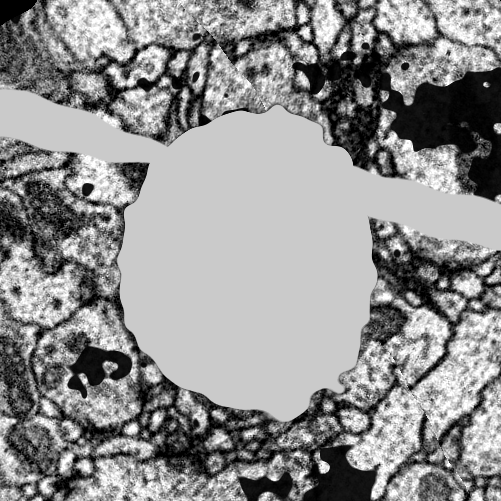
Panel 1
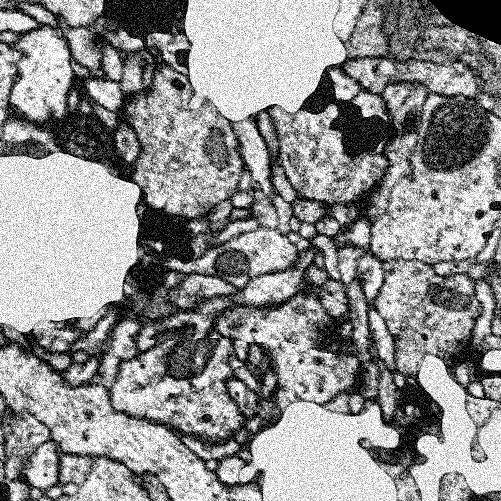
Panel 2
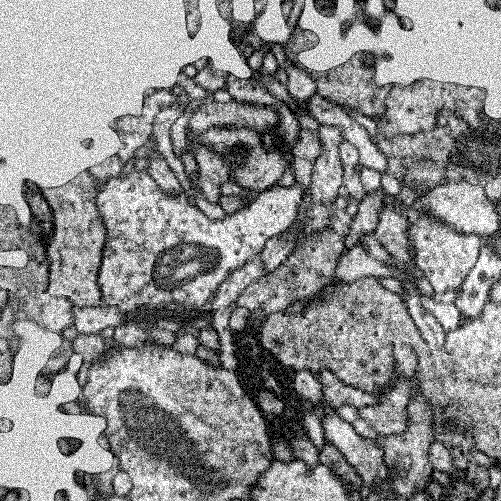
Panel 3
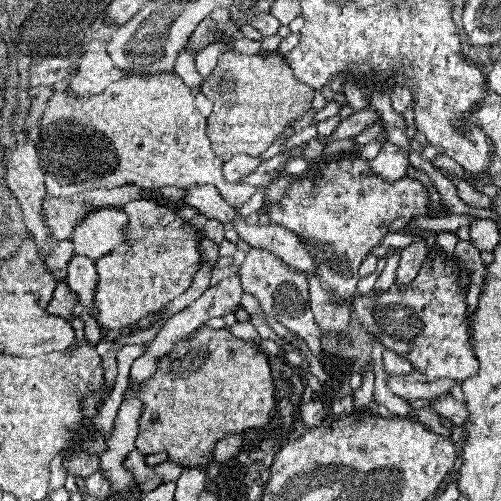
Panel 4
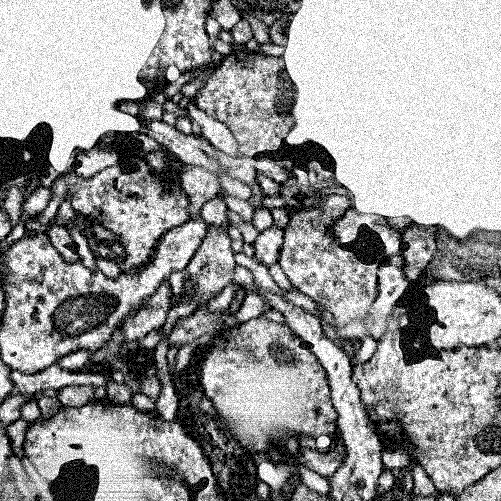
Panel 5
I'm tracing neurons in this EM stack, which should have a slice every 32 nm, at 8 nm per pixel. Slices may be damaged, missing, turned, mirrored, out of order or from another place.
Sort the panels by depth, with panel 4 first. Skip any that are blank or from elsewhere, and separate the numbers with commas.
4, 2, 5, 3, 1

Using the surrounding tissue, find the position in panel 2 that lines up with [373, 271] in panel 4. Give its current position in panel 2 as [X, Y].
[246, 356]

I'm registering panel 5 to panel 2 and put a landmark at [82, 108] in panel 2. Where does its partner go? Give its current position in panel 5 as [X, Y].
[263, 493]

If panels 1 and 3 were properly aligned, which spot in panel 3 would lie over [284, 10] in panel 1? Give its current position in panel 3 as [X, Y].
[381, 419]

